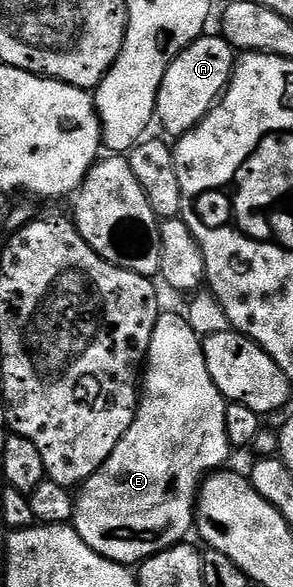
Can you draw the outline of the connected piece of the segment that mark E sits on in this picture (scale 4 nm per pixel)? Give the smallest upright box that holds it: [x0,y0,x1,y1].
[72,312,232,567]

